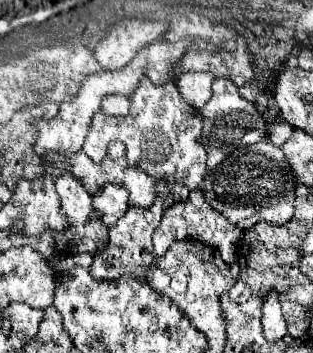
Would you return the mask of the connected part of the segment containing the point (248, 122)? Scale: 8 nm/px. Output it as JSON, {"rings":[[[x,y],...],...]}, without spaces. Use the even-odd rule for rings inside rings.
{"rings":[[[218,77],[212,85],[212,98],[202,109],[202,135],[204,135],[204,145],[208,151],[208,167],[216,167],[222,163],[236,147],[246,147],[250,143],[266,141],[266,123],[268,119],[260,117],[260,105],[248,103],[248,99],[240,97],[236,83],[230,79]]]}

